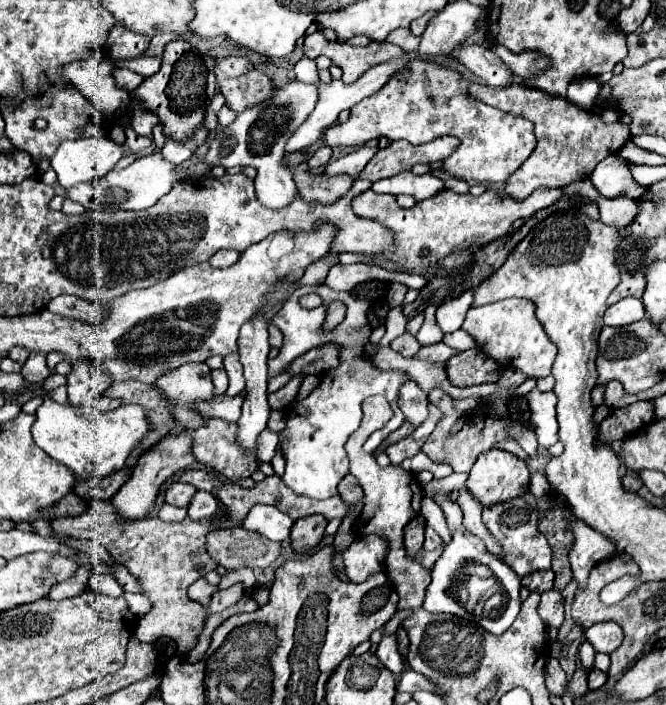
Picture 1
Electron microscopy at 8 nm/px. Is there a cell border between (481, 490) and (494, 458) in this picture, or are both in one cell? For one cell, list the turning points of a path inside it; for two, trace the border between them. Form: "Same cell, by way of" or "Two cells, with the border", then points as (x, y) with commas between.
Same cell, by way of (486, 473)

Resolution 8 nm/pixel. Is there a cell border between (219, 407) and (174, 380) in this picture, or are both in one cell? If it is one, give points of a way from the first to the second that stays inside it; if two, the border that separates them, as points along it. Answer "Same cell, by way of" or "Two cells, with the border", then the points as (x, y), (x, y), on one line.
Two cells, with the border (211, 419), (208, 415), (199, 413), (193, 405), (195, 401), (213, 400), (216, 394)

